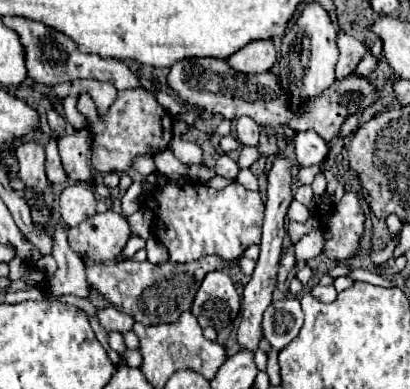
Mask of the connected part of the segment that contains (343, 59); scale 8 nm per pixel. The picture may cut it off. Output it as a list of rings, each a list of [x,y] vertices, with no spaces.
[[[343,32],[337,34],[337,48],[339,48],[339,60],[335,66],[335,76],[337,76],[337,80],[343,80],[355,70],[357,62],[361,60],[361,54],[365,54],[367,48],[359,40],[355,40],[353,36],[347,36]]]

